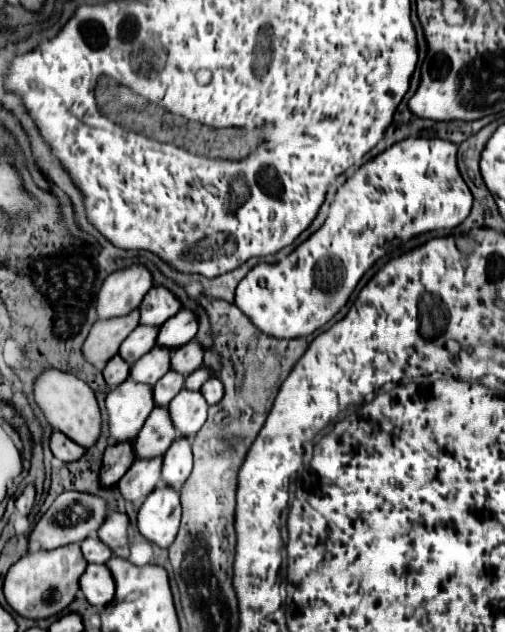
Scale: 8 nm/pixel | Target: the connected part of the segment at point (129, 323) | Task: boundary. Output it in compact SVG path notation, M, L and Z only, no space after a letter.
M137 309L125 317L97 321L91 327L91 331L81 347L85 361L89 361L97 369L103 369L107 365L107 361L117 355L117 349L125 341L125 337L137 327L137 321L139 321Z

